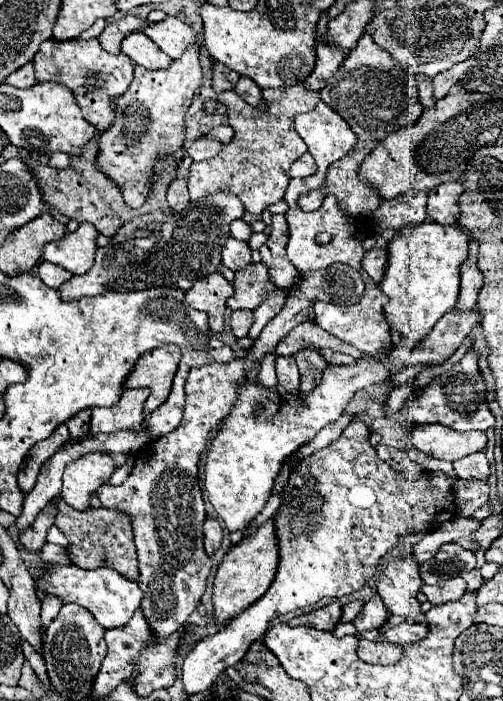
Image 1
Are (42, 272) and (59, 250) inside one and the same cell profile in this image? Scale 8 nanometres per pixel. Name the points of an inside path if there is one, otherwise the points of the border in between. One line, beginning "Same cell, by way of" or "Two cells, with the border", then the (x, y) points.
Two cells, with the border (43, 260), (54, 263), (54, 265), (60, 265), (66, 271), (70, 271), (73, 276)

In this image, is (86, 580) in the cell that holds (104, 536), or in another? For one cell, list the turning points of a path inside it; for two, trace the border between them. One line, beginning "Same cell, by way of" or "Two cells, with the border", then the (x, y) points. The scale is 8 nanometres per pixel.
Two cells, with the border (73, 564), (76, 565), (76, 567), (80, 567), (80, 569), (87, 570), (110, 568), (120, 573), (120, 575), (126, 577), (126, 579), (138, 582)

